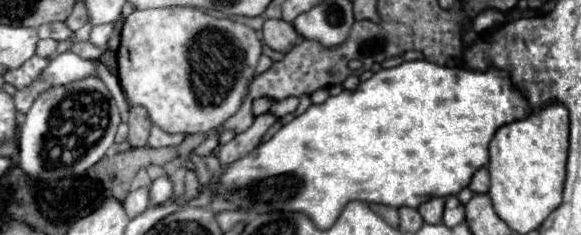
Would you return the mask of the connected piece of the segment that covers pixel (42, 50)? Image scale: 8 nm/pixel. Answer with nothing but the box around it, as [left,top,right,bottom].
[35,39,57,57]

